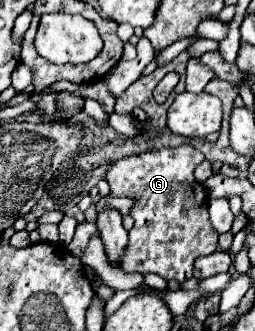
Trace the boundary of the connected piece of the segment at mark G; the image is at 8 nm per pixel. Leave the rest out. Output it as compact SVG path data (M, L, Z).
M182 145L176 149L158 149L158 151L124 157L110 167L106 175L106 181L110 183L110 195L134 199L134 205L130 209L130 215L134 217L134 227L130 229L130 241L128 241L126 255L122 257L122 267L126 271L156 273L164 277L166 281L176 279L178 283L182 283L192 277L194 261L200 255L214 253L212 249L218 247L218 235L214 233L210 219L208 219L208 205L206 205L208 195L206 195L204 185L194 179L194 169L202 161L204 161L204 153L200 153L192 145Z

